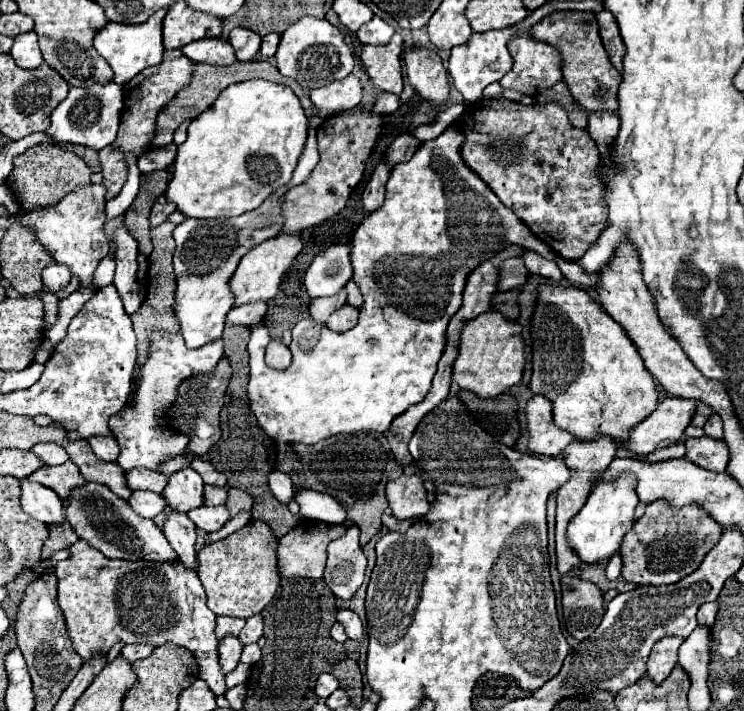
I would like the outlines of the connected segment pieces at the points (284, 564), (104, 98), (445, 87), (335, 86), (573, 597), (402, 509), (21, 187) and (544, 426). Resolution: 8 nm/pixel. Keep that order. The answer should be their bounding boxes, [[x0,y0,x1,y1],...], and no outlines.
[[276,519,346,579],[46,81,124,149],[404,49,450,107],[310,75,362,117],[562,575,604,641],[386,473,430,519],[6,143,90,209],[526,395,574,457]]

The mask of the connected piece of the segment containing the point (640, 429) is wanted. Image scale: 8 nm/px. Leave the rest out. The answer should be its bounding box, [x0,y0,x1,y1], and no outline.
[620,397,696,457]

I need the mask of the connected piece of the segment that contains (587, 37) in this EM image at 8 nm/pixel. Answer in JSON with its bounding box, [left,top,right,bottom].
[530,11,622,113]

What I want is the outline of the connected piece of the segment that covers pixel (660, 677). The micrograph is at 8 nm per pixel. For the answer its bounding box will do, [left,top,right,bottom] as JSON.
[646,637,684,685]

